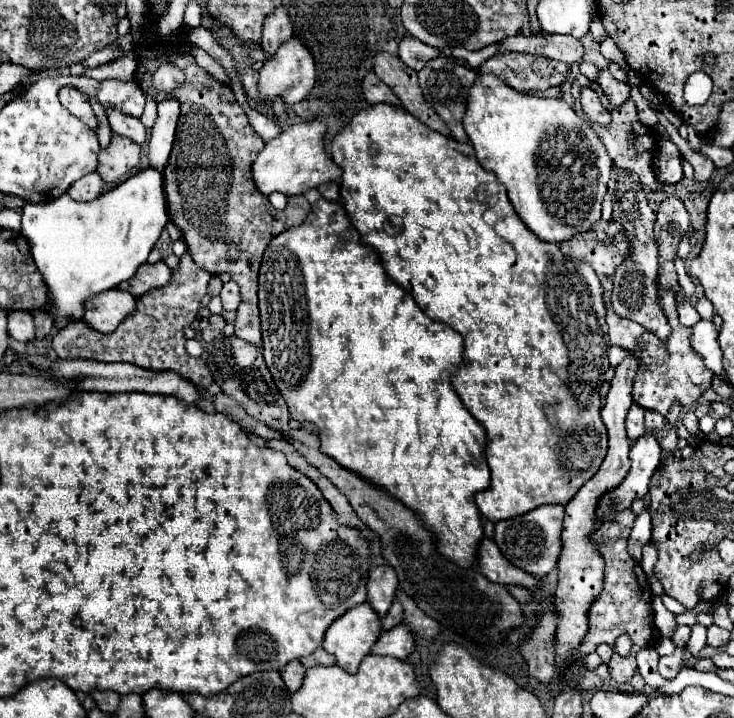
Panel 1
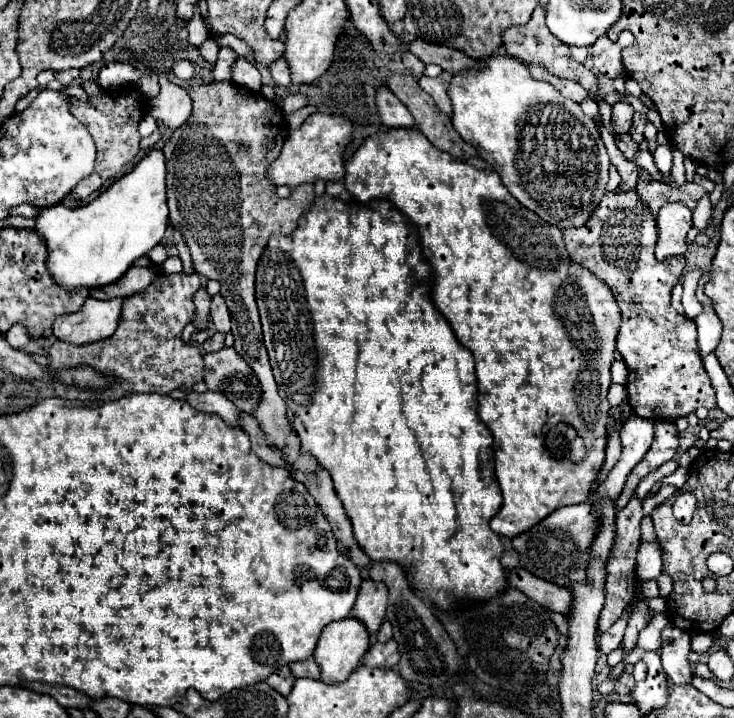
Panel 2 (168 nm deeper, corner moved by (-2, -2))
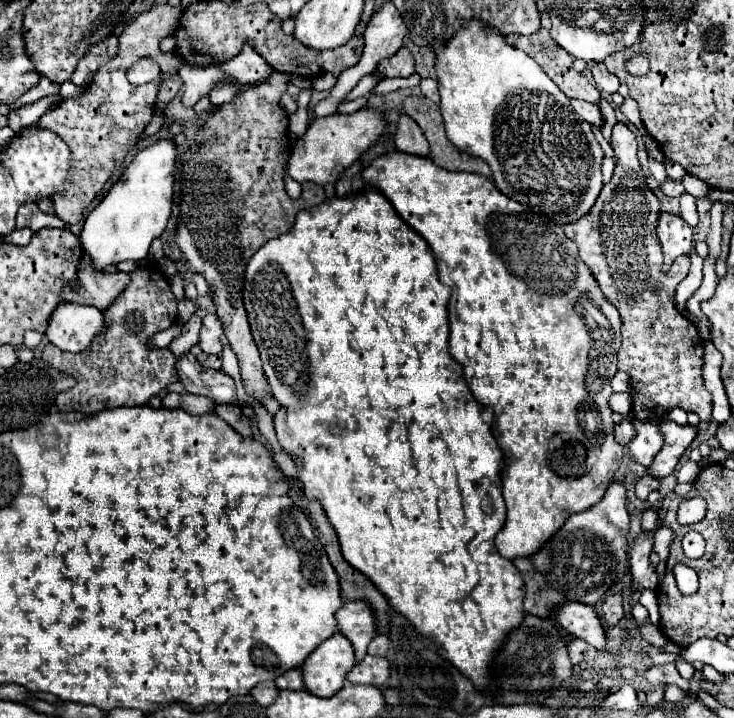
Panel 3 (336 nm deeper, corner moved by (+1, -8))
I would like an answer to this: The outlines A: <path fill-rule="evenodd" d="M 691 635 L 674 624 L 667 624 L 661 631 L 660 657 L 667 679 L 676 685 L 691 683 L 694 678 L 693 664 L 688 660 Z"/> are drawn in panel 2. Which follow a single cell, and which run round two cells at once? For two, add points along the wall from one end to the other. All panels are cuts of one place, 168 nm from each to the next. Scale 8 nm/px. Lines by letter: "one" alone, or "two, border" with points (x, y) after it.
A: one

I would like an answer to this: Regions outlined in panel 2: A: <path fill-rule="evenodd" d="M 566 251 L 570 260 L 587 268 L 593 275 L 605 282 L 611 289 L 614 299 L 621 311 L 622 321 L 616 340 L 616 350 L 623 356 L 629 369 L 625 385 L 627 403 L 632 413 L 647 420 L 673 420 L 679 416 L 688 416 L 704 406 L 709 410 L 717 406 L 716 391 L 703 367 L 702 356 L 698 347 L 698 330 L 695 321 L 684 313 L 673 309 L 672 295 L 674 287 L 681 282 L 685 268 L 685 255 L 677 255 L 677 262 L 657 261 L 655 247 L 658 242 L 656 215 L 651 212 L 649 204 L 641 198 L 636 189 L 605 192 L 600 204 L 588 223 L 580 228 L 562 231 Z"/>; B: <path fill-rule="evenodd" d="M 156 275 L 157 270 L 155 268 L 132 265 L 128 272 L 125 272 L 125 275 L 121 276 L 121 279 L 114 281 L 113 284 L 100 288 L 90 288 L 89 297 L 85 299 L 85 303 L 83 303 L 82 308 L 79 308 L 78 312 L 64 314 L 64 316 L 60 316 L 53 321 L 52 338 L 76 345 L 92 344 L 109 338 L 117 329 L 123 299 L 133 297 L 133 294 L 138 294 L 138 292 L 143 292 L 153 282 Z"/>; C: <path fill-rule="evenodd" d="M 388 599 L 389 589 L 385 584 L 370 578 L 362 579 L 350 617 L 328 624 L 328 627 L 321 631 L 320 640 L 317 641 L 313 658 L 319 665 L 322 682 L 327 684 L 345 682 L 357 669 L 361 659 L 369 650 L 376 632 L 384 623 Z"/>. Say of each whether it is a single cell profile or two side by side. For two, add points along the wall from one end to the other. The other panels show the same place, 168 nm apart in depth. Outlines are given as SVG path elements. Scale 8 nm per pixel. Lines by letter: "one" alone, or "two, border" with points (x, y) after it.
A: one
B: two, border (89, 297), (96, 299), (120, 297), (122, 299)
C: two, border (350, 617), (354, 617), (373, 638)

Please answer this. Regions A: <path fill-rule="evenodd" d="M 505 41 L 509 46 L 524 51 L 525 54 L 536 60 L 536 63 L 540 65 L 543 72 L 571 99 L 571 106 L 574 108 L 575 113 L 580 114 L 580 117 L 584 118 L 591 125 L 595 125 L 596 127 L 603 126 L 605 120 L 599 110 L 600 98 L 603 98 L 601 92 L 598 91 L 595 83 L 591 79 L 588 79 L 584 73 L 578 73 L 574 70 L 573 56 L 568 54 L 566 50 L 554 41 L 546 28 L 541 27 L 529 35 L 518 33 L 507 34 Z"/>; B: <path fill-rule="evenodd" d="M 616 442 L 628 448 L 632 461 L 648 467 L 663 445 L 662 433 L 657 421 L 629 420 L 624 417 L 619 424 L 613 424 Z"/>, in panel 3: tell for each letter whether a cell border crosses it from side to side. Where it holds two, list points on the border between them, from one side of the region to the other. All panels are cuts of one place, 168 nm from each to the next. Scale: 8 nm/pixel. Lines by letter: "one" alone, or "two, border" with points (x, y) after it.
A: two, border (571, 99), (583, 99), (599, 106)
B: two, border (632, 421), (634, 435), (626, 443), (627, 446)

